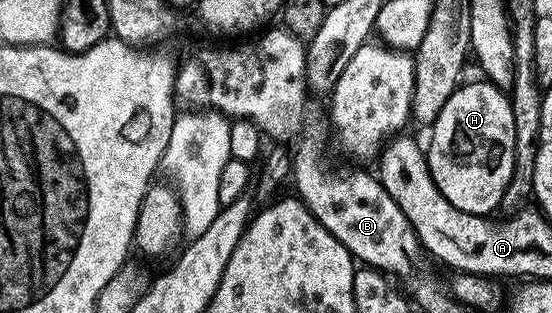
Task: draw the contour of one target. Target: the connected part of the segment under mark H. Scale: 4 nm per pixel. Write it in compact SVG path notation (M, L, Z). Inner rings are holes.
M465 82L457 86L446 105L442 105L442 113L438 113L430 127L432 140L426 143L426 162L434 185L438 185L438 193L442 193L442 197L446 197L454 209L462 209L471 215L491 216L492 210L496 211L500 206L514 169L514 113L511 111L511 98L505 92L492 82L481 82Z

